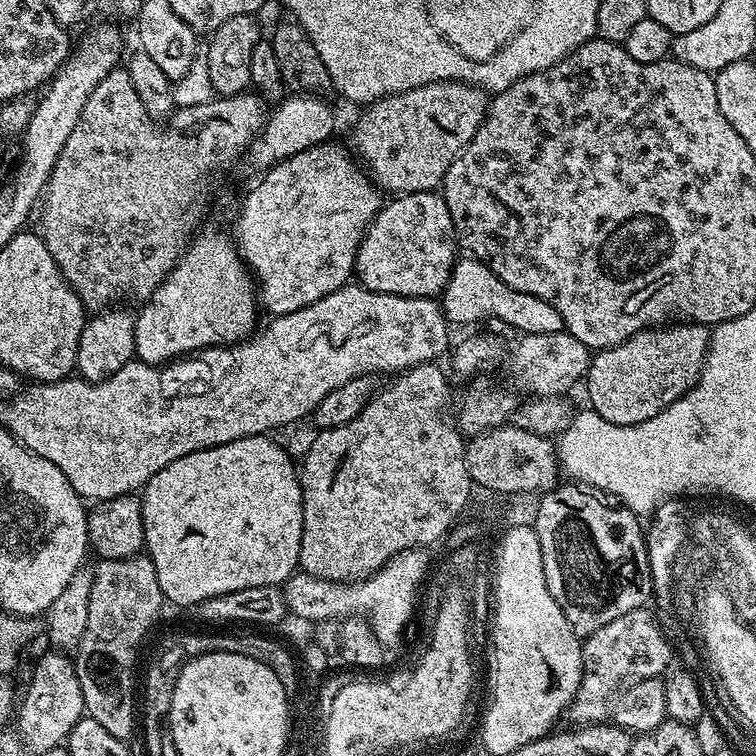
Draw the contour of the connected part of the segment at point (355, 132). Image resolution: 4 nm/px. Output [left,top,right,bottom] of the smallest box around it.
[351,80,489,193]

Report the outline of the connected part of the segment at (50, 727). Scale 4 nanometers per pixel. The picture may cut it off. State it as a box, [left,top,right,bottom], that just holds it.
[14,650,84,754]

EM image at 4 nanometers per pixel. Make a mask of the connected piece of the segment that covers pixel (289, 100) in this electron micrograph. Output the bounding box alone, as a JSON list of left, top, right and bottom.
[250,94,336,170]

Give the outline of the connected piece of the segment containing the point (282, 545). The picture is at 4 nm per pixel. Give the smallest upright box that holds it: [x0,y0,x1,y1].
[140,435,302,604]

